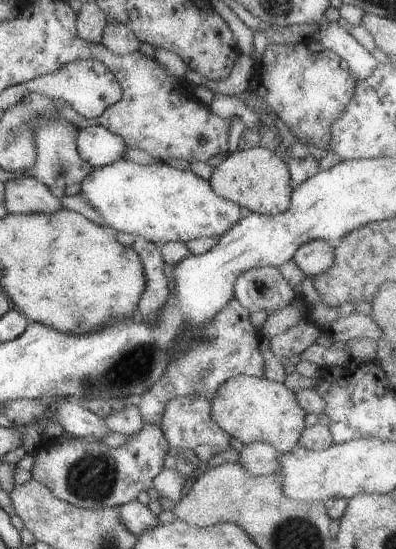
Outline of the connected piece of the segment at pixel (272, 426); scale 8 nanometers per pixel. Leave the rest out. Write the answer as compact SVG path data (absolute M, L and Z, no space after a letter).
M237 375L223 381L209 402L211 421L242 445L261 442L280 454L297 447L305 411L299 407L294 393L282 383L263 377Z

